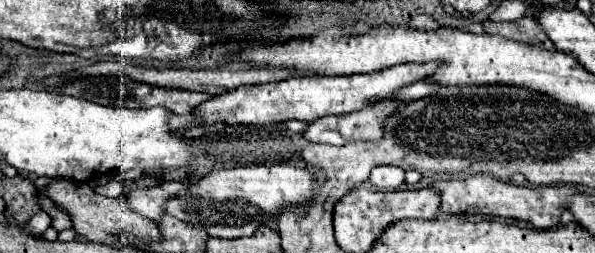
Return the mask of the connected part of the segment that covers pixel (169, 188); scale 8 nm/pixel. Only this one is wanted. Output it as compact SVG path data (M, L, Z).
M166 181L162 185L156 185L152 189L138 189L128 193L128 201L132 211L142 213L148 219L158 221L166 213L166 203L180 193L184 193L184 185L178 181Z

